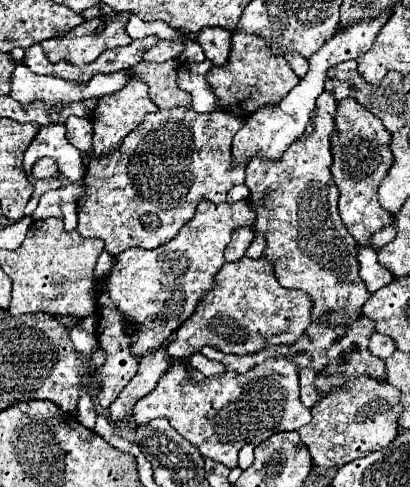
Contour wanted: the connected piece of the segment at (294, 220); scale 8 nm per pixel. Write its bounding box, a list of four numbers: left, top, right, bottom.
[245,93,371,325]

